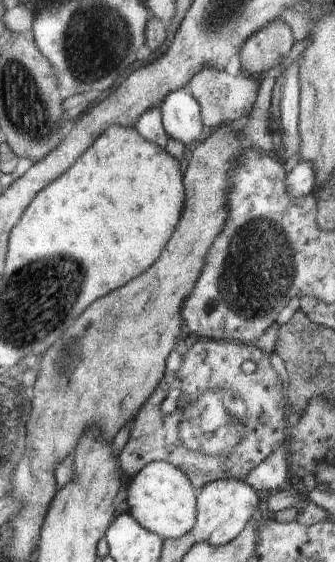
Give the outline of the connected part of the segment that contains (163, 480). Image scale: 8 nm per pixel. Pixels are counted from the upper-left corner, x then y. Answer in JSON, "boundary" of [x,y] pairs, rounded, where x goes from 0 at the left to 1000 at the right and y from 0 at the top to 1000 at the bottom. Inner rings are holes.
{"boundary":[[[457,822],[409,843],[382,870],[385,916],[439,945],[496,959],[537,959],[588,934],[588,872],[537,833],[499,822]]]}

